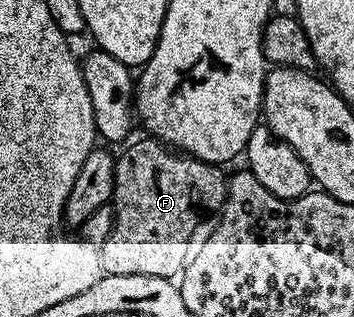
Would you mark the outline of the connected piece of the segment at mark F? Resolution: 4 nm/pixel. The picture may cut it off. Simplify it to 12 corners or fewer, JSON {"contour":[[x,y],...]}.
{"contour":[[138,141],[114,163],[106,275],[177,278],[219,166]]}

